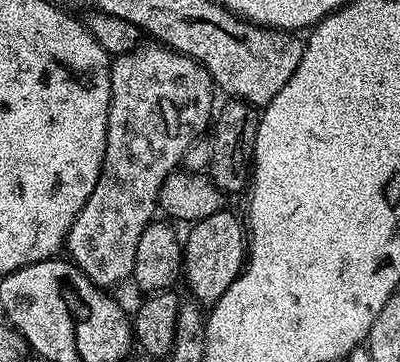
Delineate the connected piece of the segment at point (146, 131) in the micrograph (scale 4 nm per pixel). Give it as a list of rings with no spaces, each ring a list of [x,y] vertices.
[[[142,43],[131,51],[116,54],[109,66],[109,78],[111,79],[111,95],[113,99],[109,107],[109,122],[107,123],[103,167],[99,171],[99,179],[95,179],[95,191],[91,191],[87,203],[83,203],[83,207],[79,211],[75,223],[69,228],[69,236],[67,238],[68,260],[72,261],[74,265],[78,265],[83,271],[83,275],[87,275],[87,279],[91,279],[102,287],[117,285],[120,281],[128,282],[132,278],[133,268],[135,267],[135,251],[139,248],[139,235],[143,235],[143,231],[149,226],[149,222],[154,220],[155,214],[158,212],[157,196],[159,195],[159,191],[163,187],[165,180],[169,177],[169,174],[181,165],[181,157],[187,151],[187,147],[191,147],[191,143],[210,128],[211,114],[215,109],[215,104],[213,105],[215,86],[212,77],[209,76],[209,72],[195,59],[191,59],[182,53],[176,53],[175,50],[168,49],[166,45],[160,43]]]

